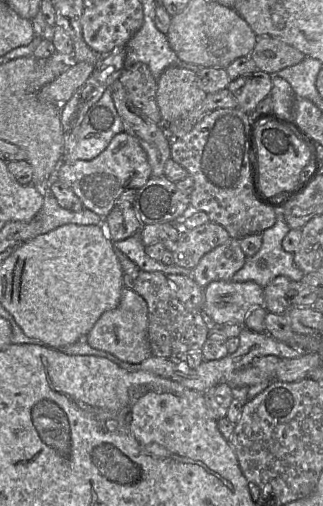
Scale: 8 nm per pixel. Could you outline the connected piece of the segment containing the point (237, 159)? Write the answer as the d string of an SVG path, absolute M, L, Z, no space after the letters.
M238 107L216 109L185 136L169 138L171 158L187 170L194 182L189 196L191 210L205 212L234 239L262 234L276 222L276 210L261 204L252 194L248 115Z

